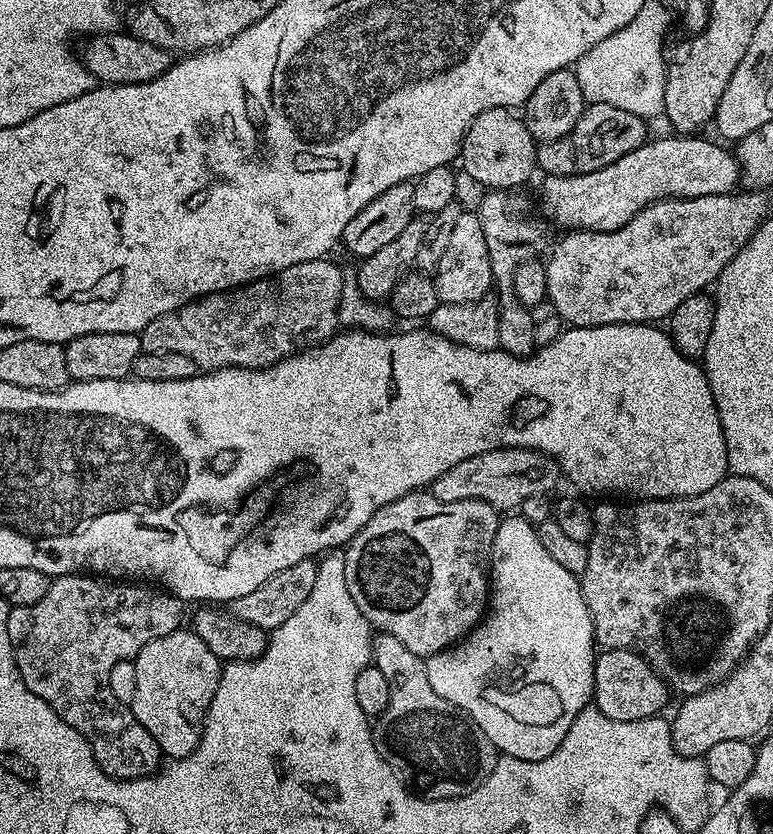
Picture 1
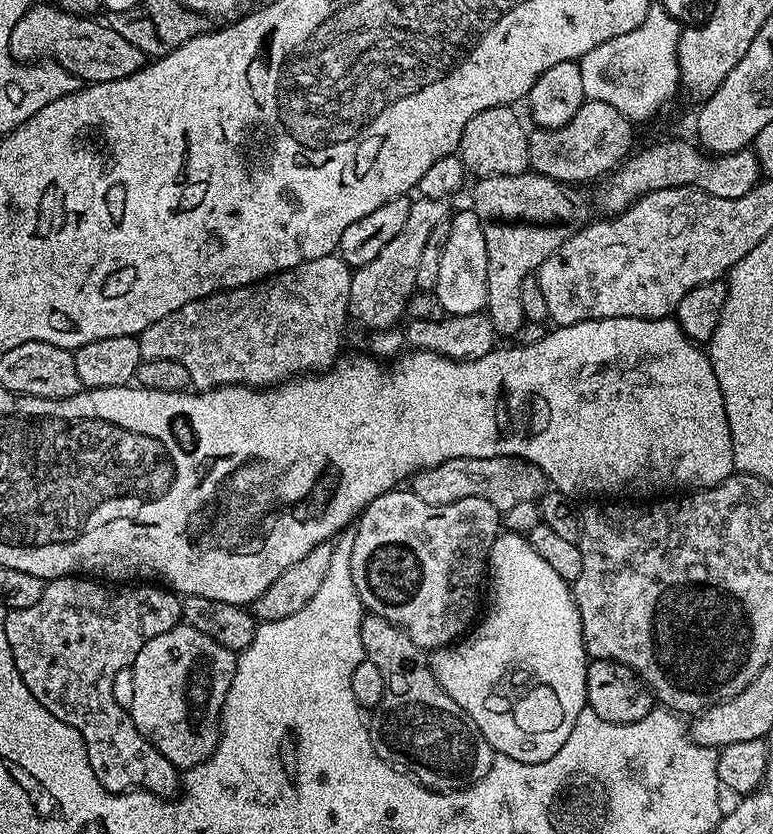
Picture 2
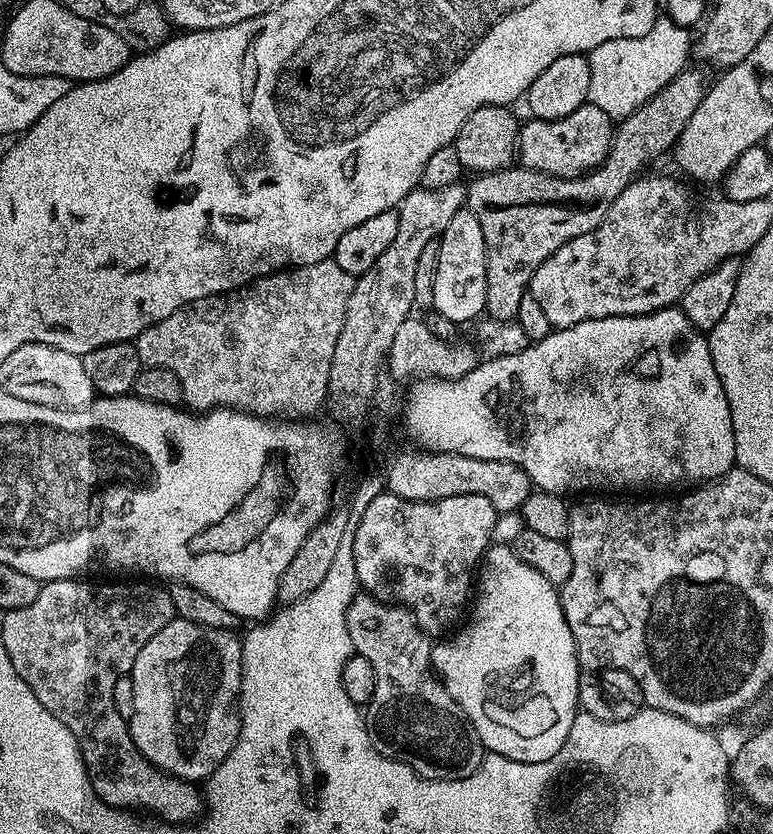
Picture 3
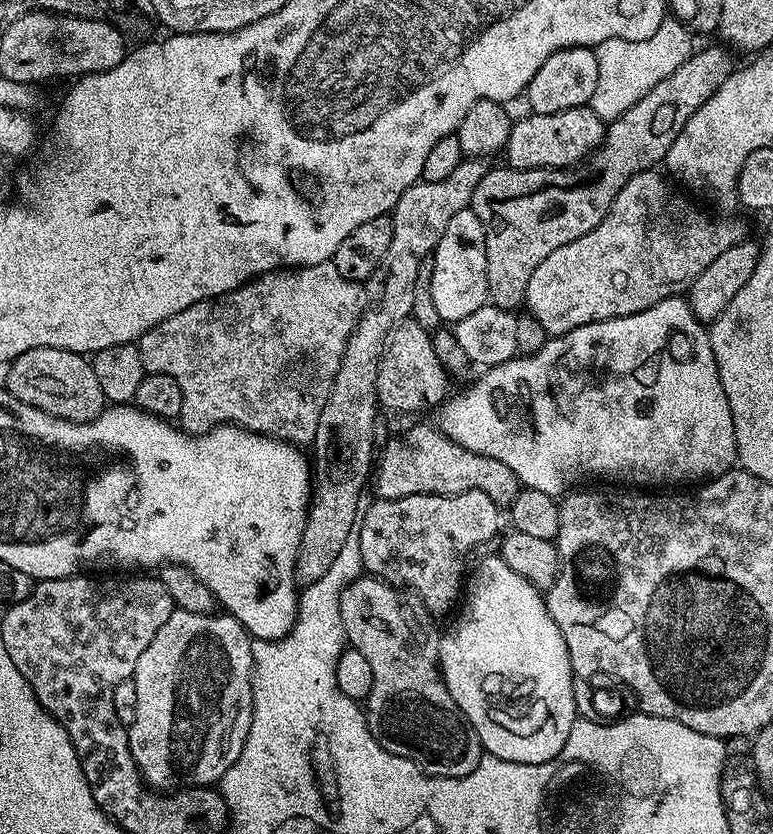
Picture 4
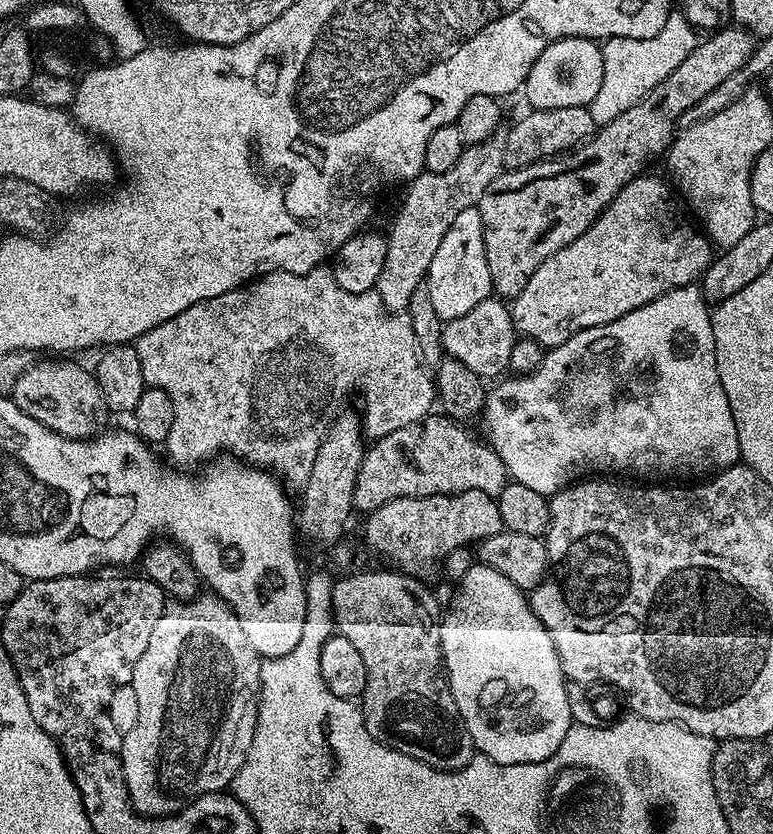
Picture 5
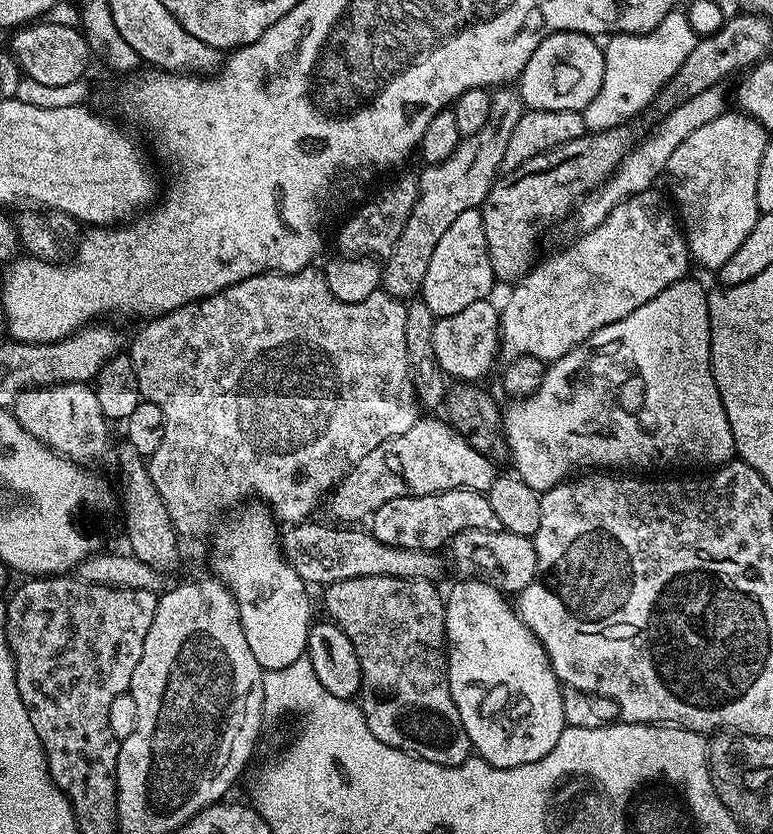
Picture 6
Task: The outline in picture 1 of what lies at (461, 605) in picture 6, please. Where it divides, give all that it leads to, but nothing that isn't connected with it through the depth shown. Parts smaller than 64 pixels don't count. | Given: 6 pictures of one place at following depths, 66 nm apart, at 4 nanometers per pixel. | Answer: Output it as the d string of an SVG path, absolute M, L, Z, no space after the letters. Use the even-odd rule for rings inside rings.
M519 514L509 516L512 516L509 520L508 517L501 519L498 530L494 534L490 561L490 595L487 609L480 623L460 643L453 644L452 647L427 657L424 665L426 666L426 678L430 678L430 686L434 686L434 690L441 698L446 698L454 707L462 709L476 723L478 730L482 730L482 734L486 734L486 738L490 738L497 753L513 756L519 760L541 760L554 754L554 750L558 750L558 746L566 738L574 718L578 718L581 710L589 707L590 701L593 699L592 687L594 686L594 666L598 655L598 645L596 635L592 632L590 610L584 601L577 573L565 570L558 562L554 562L554 558L550 558L546 546L542 546L540 541L537 525L525 520Z

